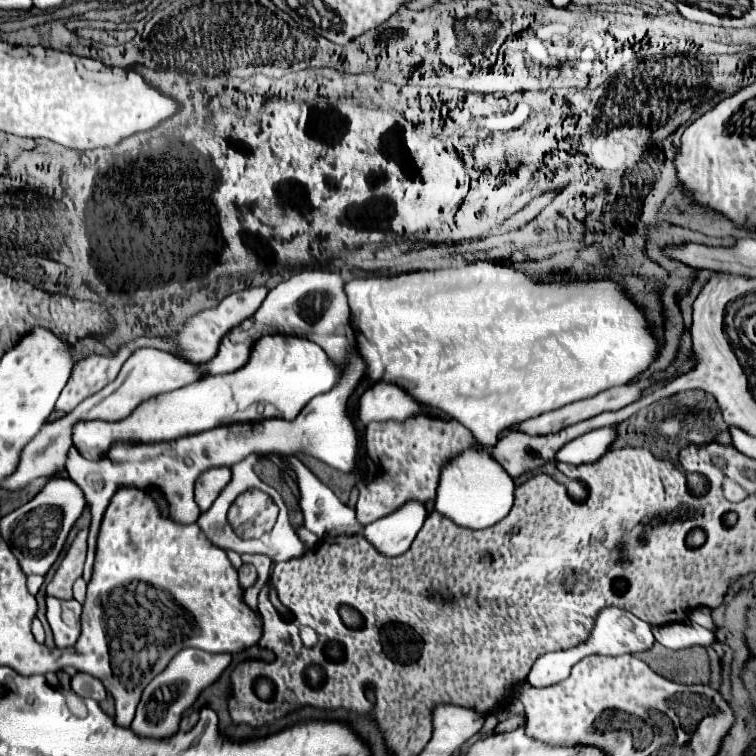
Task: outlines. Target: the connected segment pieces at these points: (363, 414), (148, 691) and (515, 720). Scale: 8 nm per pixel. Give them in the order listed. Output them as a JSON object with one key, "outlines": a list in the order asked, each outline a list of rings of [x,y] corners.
{"outlines":[[[[374,384],[358,400],[358,420],[364,426],[368,426],[370,422],[388,422],[388,420],[404,422],[416,416],[440,418],[438,414],[416,404],[412,396],[408,396],[402,388],[396,388],[394,384]]],[[[184,648],[182,652],[178,652],[170,660],[170,664],[144,688],[130,730],[142,738],[154,740],[174,736],[178,732],[182,714],[194,704],[198,694],[228,668],[230,660],[232,660],[230,654],[210,654],[198,648]]],[[[516,714],[516,716],[510,716],[510,718],[502,720],[502,722],[498,722],[498,726],[494,728],[494,732],[496,732],[496,734],[512,732],[512,730],[516,730],[516,728],[522,728],[524,722],[526,722],[526,716],[524,716],[524,714]]]]}

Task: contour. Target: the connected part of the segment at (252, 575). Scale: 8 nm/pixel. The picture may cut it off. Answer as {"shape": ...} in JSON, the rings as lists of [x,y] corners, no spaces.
{"shape":[[[242,564],[242,568],[238,570],[238,580],[240,580],[240,588],[248,590],[256,584],[258,576],[256,576],[256,568],[252,564]]]}

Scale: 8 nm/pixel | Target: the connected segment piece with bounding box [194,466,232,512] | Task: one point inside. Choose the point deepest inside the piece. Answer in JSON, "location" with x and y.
{"location":[211,483]}

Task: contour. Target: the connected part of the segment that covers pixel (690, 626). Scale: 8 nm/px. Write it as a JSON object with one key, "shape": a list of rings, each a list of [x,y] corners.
{"shape":[[[676,622],[652,628],[656,642],[666,648],[690,648],[690,646],[710,646],[716,636],[712,630],[702,628],[696,622]]]}

